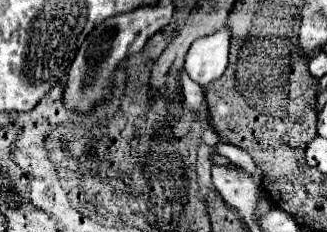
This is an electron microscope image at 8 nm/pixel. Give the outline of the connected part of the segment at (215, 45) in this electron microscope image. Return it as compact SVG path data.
M226 27L194 41L184 63L188 77L202 87L222 77L228 65L228 47L230 31Z

